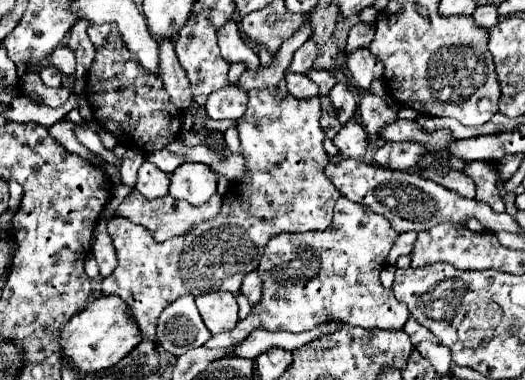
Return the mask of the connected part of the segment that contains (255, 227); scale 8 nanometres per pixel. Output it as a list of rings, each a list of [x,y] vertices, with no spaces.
[[[253,89],[249,93],[249,105],[245,115],[237,121],[239,137],[241,137],[241,155],[247,165],[247,179],[241,183],[233,183],[225,197],[223,207],[213,219],[207,219],[199,225],[193,225],[183,235],[173,237],[171,241],[157,243],[151,235],[139,225],[131,225],[131,221],[123,221],[123,217],[113,217],[107,225],[107,233],[113,239],[113,247],[117,251],[117,269],[111,277],[105,277],[101,287],[105,295],[117,295],[121,297],[137,321],[143,335],[147,335],[151,341],[155,339],[157,319],[161,311],[171,305],[181,295],[205,295],[213,291],[229,291],[239,293],[243,277],[257,269],[261,261],[261,253],[271,237],[275,237],[281,231],[287,233],[303,233],[303,231],[323,231],[331,225],[333,219],[333,207],[339,199],[337,187],[325,177],[325,167],[329,163],[329,157],[323,149],[325,133],[319,127],[321,119],[321,105],[319,97],[309,99],[297,99],[287,89]]]

